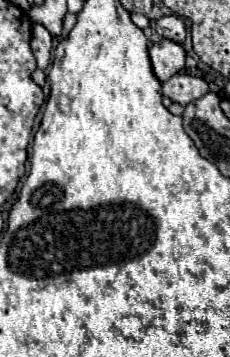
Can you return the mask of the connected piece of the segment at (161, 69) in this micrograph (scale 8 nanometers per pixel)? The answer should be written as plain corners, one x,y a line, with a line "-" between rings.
162,39
150,47
150,59
152,59
152,69
156,71
156,77
164,83
172,75
184,69
186,51
180,43

